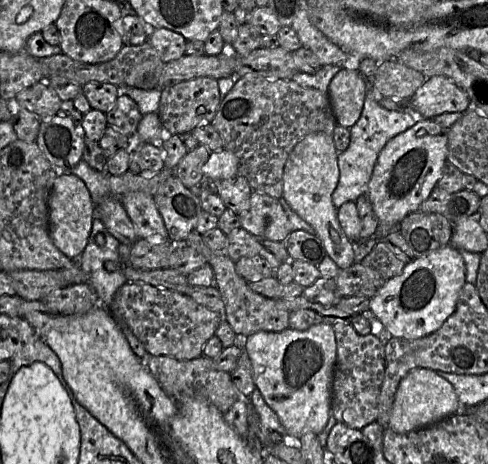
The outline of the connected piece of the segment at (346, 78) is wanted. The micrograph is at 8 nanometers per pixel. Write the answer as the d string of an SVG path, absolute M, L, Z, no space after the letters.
M344 65L333 77L328 97L337 124L350 128L359 119L368 91L368 80L357 70Z

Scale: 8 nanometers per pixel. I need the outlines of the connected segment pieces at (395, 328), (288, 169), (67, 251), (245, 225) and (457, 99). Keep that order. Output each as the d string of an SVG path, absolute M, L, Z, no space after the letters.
M448 244L406 263L402 272L389 279L370 299L369 312L383 325L387 337L422 338L438 330L454 312L465 282L464 260Z
M323 132L306 135L293 148L283 172L283 195L290 207L315 231L322 241L327 255L339 269L346 269L355 262L354 244L342 230L332 194L339 180L338 152L332 136Z
M73 174L58 175L49 195L48 209L53 243L65 256L77 259L88 243L94 219L94 204L85 183Z
M253 191L249 209L240 216L241 227L259 240L284 243L291 233L287 215L278 199Z
M432 76L408 100L425 119L432 119L449 112L465 113L471 108L468 95L446 76Z

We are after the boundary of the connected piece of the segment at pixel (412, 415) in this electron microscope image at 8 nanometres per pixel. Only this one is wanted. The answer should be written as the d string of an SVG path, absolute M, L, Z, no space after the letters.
M416 368L402 378L398 385L387 427L403 434L433 425L461 409L453 386L446 379L434 370Z

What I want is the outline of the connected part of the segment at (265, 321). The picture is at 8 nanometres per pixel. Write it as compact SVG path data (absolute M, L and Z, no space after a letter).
M195 230L189 233L184 244L194 248L204 256L207 263L212 267L215 280L214 285L219 290L225 305L224 319L233 329L238 338L243 339L260 331L281 332L289 328L289 311L279 307L276 300L267 298L252 291L248 282L240 277L235 271L235 262L225 253L215 253L202 240Z

